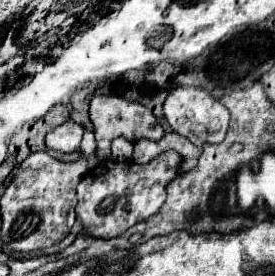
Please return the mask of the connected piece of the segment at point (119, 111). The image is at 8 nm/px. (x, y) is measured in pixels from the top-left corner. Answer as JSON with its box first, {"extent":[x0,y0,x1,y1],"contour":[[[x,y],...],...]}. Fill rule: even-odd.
{"extent":[89,95,165,159],"contour":[[[95,95],[91,99],[91,107],[89,107],[89,117],[91,123],[95,127],[95,139],[97,139],[97,157],[99,159],[109,159],[111,157],[111,143],[117,137],[125,137],[127,141],[135,143],[139,139],[151,139],[151,141],[159,141],[163,139],[165,131],[159,125],[159,121],[155,119],[155,115],[141,103],[133,103],[127,101],[123,97],[117,95]]]}

